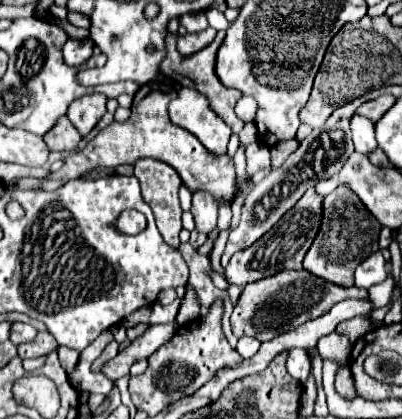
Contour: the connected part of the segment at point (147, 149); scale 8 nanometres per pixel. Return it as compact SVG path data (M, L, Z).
M145 84L137 90L133 100L133 114L125 122L113 122L107 128L103 128L81 152L71 154L65 158L65 166L55 172L57 180L71 180L79 178L85 170L91 170L95 166L119 166L119 164L135 164L139 158L155 158L161 162L167 162L177 170L185 186L195 190L207 190L215 198L225 198L231 202L235 194L235 168L233 160L225 156L215 156L203 148L203 144L185 128L179 128L171 124L167 116L167 106L171 102L173 90L151 90L151 84Z

